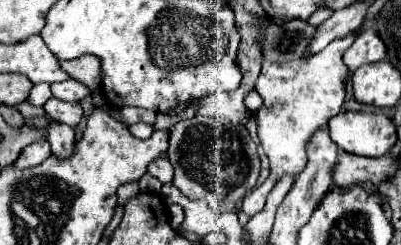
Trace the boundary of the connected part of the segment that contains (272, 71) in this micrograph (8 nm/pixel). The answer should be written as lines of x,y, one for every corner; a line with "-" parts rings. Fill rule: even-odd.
375,18
365,20
365,24
361,26
359,32
353,32
345,38
335,40
325,50
321,50
313,56
301,58
295,62
285,62
286,65
263,62
259,80
255,84
255,90
263,98
263,106
255,114
255,120
257,120
259,142
269,158
271,174
261,186
257,186
243,200
245,214
253,216
263,210
267,194
271,192
275,182
279,182
279,178
283,178
283,174
299,176
303,166
307,166
307,144
311,142
311,136
315,134
315,130
323,128
331,116
341,112
341,106
345,100
345,80
347,80
349,70
343,62
343,52
355,42
355,38
363,30
373,28
373,24
375,24
-
295,70
299,70
299,80
295,78
295,74
297,74

